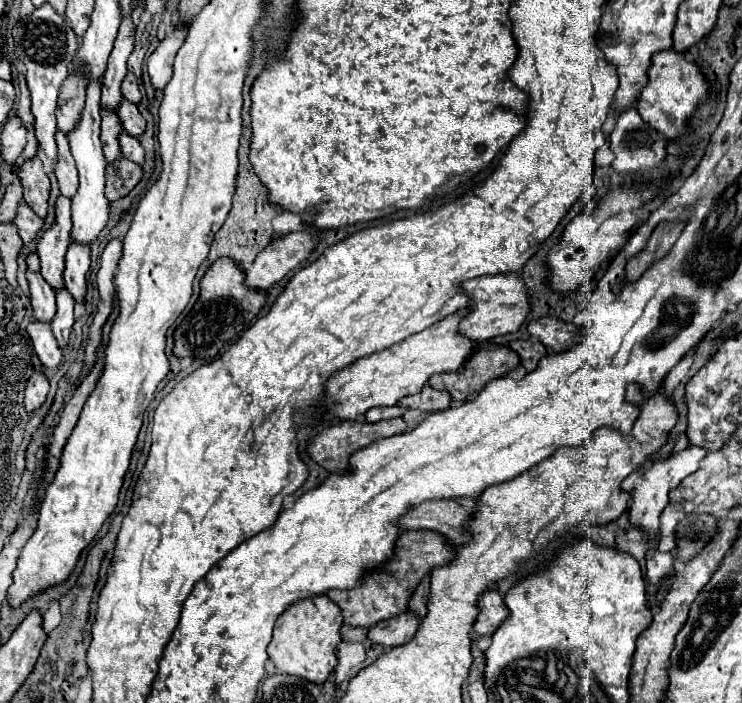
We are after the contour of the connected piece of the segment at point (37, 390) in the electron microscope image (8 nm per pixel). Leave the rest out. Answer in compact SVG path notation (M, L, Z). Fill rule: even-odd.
M33 374L27 382L27 388L25 388L25 410L27 414L33 414L35 410L39 410L45 402L49 394L49 380L43 376L43 374Z

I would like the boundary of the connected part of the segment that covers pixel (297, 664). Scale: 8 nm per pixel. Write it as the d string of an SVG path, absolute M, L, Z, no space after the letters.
M327 596L315 600L301 600L293 604L275 622L273 640L269 644L269 660L279 674L291 674L313 684L323 684L339 666L337 646L341 644L341 610Z

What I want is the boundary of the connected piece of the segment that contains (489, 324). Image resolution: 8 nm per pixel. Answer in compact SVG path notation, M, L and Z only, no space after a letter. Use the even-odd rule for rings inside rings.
M515 272L467 280L463 284L463 290L471 296L471 304L467 306L471 312L461 320L459 332L463 332L467 338L475 342L485 342L501 334L517 332L521 324L527 320L527 314L531 312L531 300L529 300L523 276Z

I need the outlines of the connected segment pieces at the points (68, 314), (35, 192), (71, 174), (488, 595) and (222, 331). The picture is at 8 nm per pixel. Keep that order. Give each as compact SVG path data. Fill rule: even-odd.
M59 290L57 292L57 314L51 322L51 332L53 332L53 336L55 336L61 350L67 348L69 334L71 334L71 328L75 324L73 306L75 306L75 300L71 300L71 296L67 296L67 292Z
M37 156L31 158L31 160L27 160L19 168L19 178L21 178L21 184L23 184L23 198L29 204L29 208L39 218L47 218L51 182L49 182L47 174L43 172L41 160Z
M57 132L57 146L59 146L59 160L55 166L55 176L59 180L59 190L63 196L73 198L79 190L79 178L75 160L69 150L69 140L63 136L63 132Z
M491 590L491 592L485 592L483 594L483 600L479 600L479 616L475 620L475 628L473 632L477 636L493 636L497 632L497 628L507 620L509 616L509 610L507 606L503 604L503 596L497 592L497 590Z
M219 258L201 278L201 294L193 310L175 328L175 356L193 356L197 360L215 358L229 338L243 332L267 302L267 292L245 284L245 270L231 258Z

